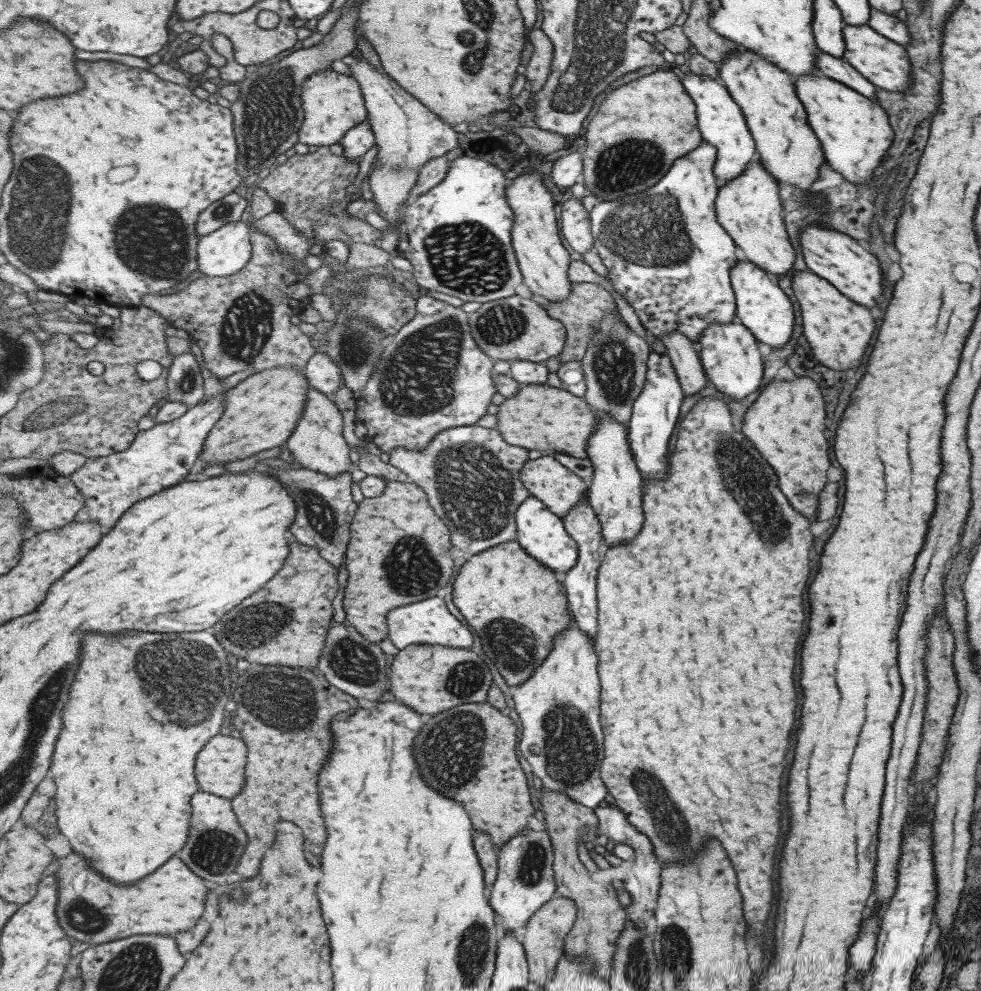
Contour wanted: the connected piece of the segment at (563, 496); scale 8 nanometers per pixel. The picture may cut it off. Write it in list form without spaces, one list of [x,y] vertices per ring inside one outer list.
[[[550,454],[527,459],[521,472],[522,484],[559,518],[586,496],[587,484],[574,472],[559,464]]]

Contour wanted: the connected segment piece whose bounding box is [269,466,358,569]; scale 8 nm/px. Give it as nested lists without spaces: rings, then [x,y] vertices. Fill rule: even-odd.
[[[305,467],[298,470],[273,470],[269,474],[279,474],[279,476],[291,476],[291,478],[281,478],[295,502],[298,504],[298,511],[295,522],[291,527],[291,532],[295,534],[296,542],[319,549],[335,568],[343,566],[343,556],[345,557],[350,547],[352,537],[352,524],[357,514],[358,505],[353,500],[351,494],[351,484],[353,484],[352,473],[342,474],[332,477],[321,472],[315,472]]]

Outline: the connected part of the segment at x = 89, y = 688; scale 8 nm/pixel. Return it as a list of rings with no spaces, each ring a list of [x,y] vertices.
[[[127,632],[127,636],[107,636],[107,634],[91,634],[87,636],[87,648],[83,648],[83,666],[77,674],[77,684],[71,688],[71,700],[67,700],[67,708],[63,708],[63,720],[67,720],[67,728],[63,728],[63,736],[59,736],[59,744],[55,748],[55,764],[51,772],[55,774],[55,782],[59,786],[57,792],[57,816],[61,832],[71,840],[73,848],[79,854],[85,854],[89,860],[99,862],[95,868],[103,872],[103,876],[131,884],[161,868],[171,856],[175,856],[190,839],[191,798],[200,790],[196,773],[198,754],[210,742],[213,736],[219,735],[221,727],[227,726],[224,720],[223,705],[234,699],[234,680],[229,678],[229,658],[227,650],[221,646],[213,633],[193,632],[177,634],[153,634],[153,632]]]

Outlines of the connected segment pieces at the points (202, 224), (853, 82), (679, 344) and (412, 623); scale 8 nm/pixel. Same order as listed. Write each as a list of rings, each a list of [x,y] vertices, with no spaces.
[[[234,193],[211,204],[198,222],[199,237],[211,235],[227,224],[240,221],[241,216],[244,216],[243,212],[249,210],[250,204],[248,196],[241,197]]]
[[[819,51],[814,65],[821,75],[836,80],[876,102],[874,98],[876,87],[844,60]]]
[[[675,332],[663,335],[660,340],[664,345],[665,354],[670,358],[684,396],[696,393],[707,380],[703,375],[695,346],[686,336],[675,334]]]
[[[431,598],[431,600],[423,600],[419,604],[406,604],[405,606],[394,608],[391,616],[387,616],[387,624],[390,628],[389,639],[397,648],[404,649],[409,644],[431,644],[450,646],[453,648],[471,648],[473,646],[473,632],[461,622],[457,620],[443,598]]]

